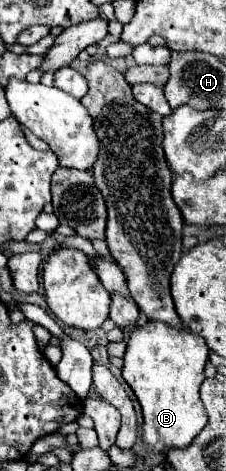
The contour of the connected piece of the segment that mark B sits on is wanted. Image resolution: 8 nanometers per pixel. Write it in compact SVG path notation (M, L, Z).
M147 321L145 327L133 329L123 359L123 379L137 395L143 411L141 439L145 449L149 453L165 453L167 449L185 449L191 445L207 425L199 392L209 359L209 347L203 337L187 329L179 331L163 323Z

